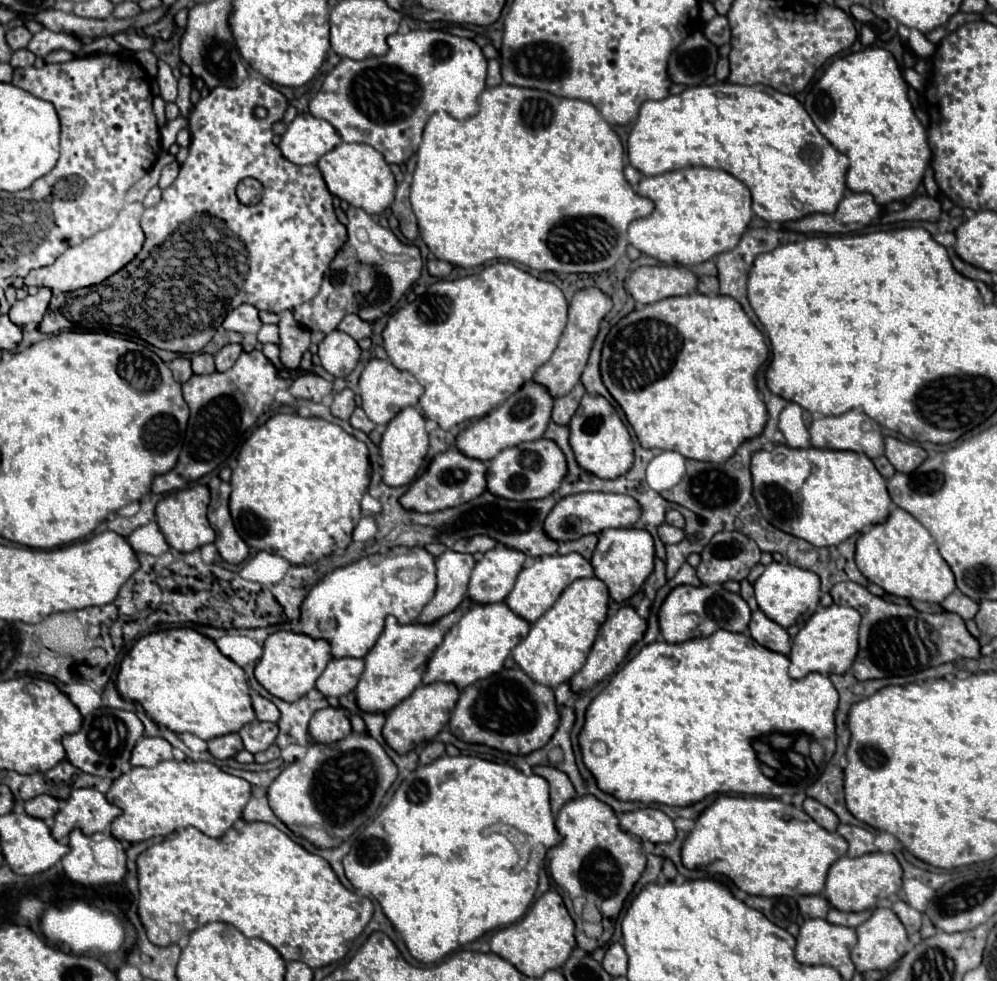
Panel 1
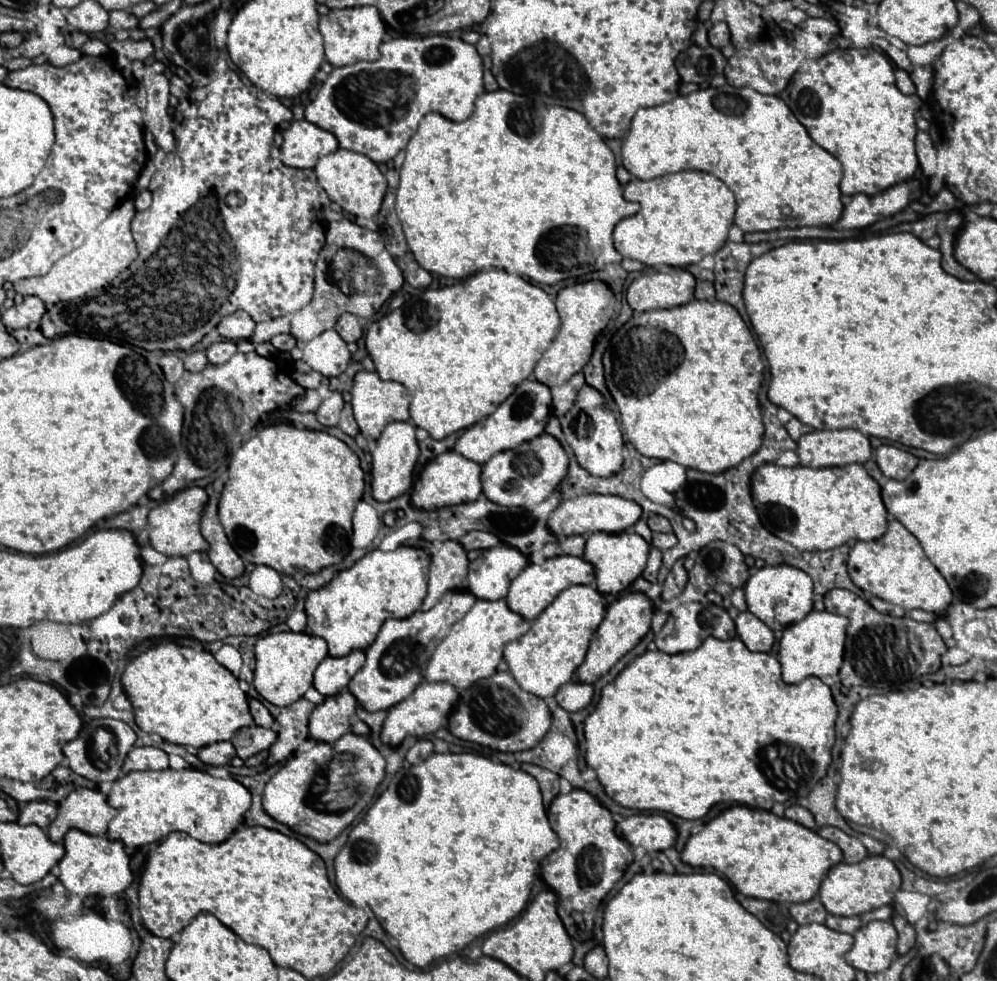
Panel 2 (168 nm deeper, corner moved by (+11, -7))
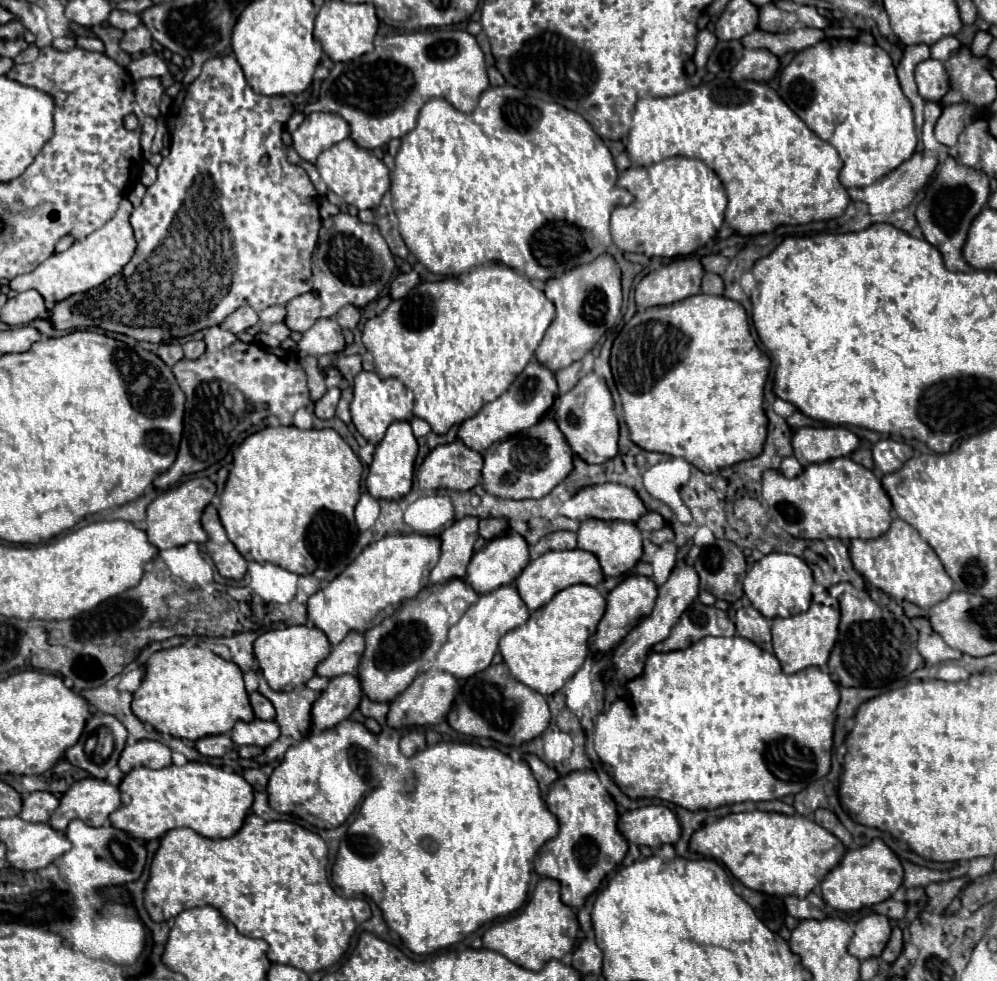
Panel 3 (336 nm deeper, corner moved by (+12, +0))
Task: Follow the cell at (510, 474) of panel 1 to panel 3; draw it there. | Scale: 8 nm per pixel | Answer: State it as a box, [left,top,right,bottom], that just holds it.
[482,418,574,500]

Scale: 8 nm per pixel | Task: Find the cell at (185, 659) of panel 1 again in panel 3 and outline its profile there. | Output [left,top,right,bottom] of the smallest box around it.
[132,646,254,740]

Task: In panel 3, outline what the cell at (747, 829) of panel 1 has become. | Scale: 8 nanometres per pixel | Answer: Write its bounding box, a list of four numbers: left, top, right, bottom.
[690,810,846,898]

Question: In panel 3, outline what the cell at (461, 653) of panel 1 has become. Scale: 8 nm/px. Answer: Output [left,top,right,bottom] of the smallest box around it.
[436,584,528,678]

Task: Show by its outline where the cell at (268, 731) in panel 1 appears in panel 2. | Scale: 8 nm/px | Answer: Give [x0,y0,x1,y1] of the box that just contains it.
[231,725,277,761]

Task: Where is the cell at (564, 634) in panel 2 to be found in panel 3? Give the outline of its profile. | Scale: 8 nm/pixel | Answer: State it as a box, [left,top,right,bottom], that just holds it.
[500,584,606,696]

